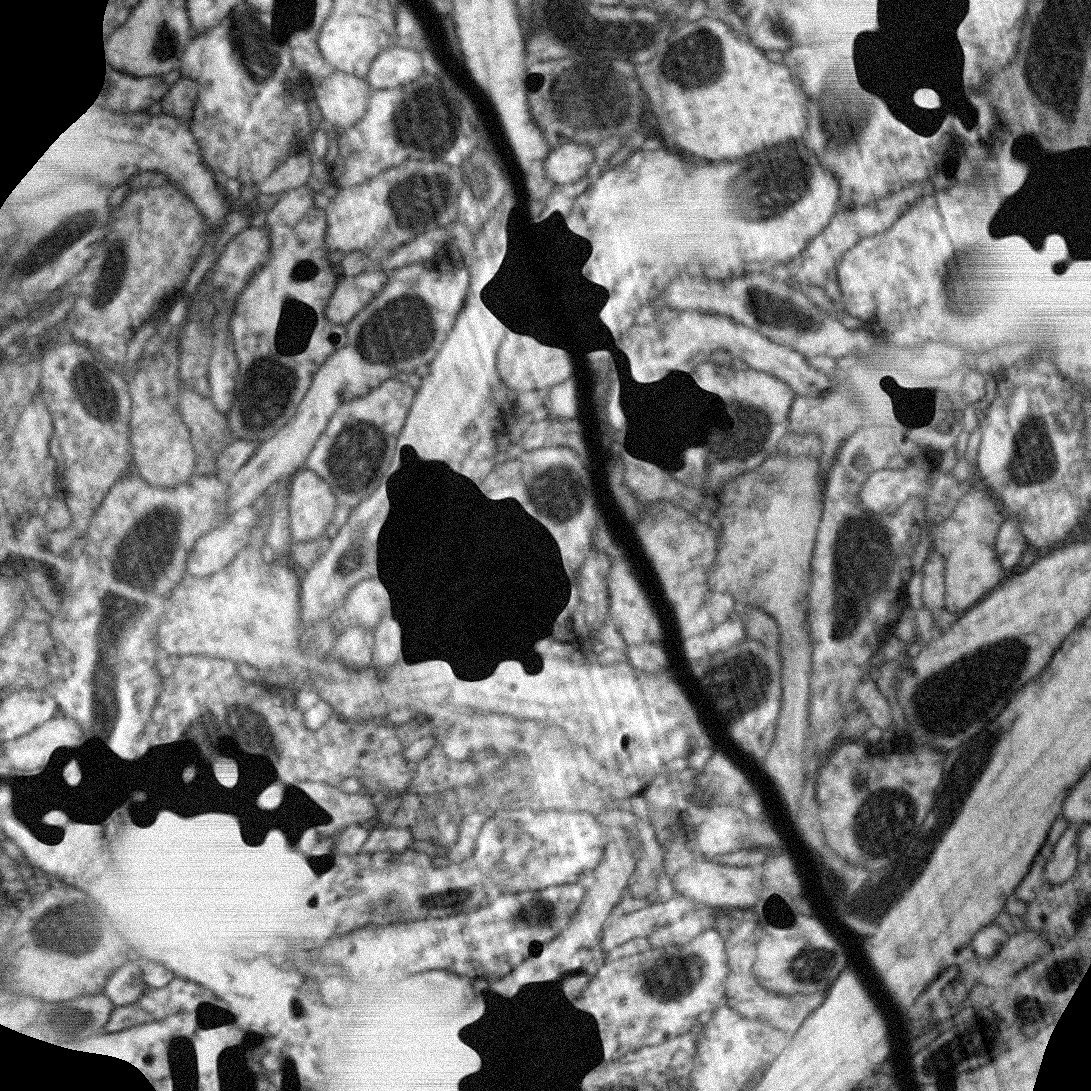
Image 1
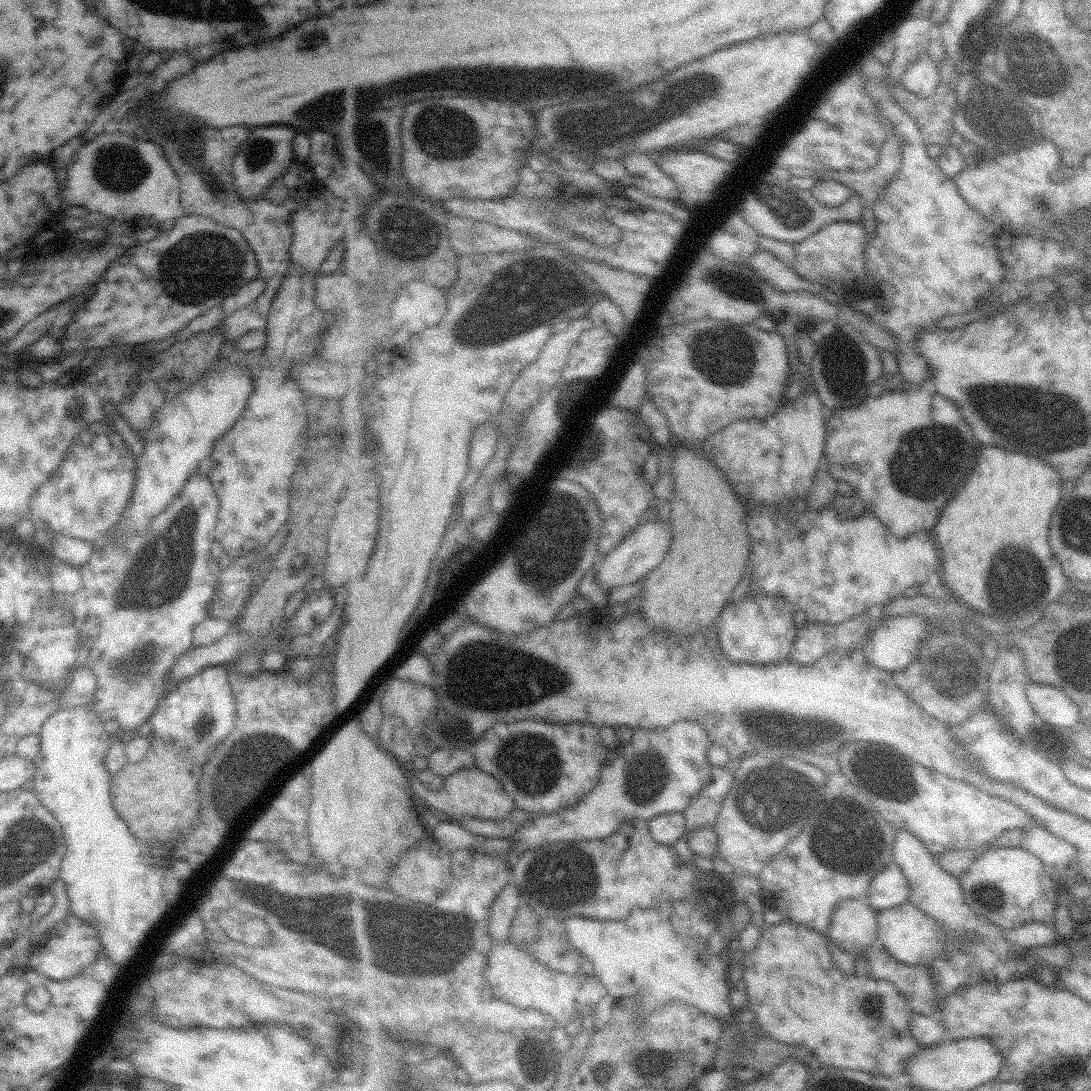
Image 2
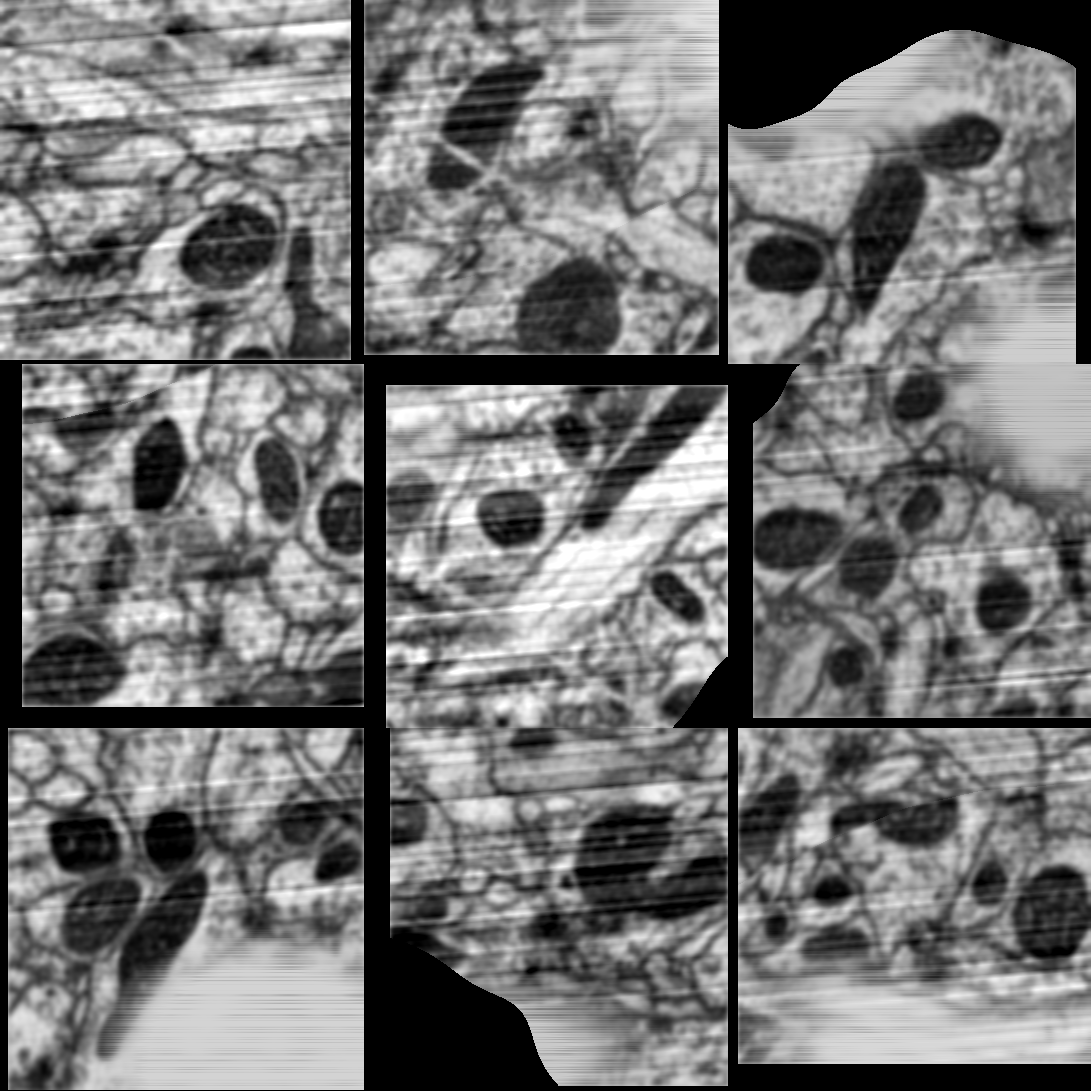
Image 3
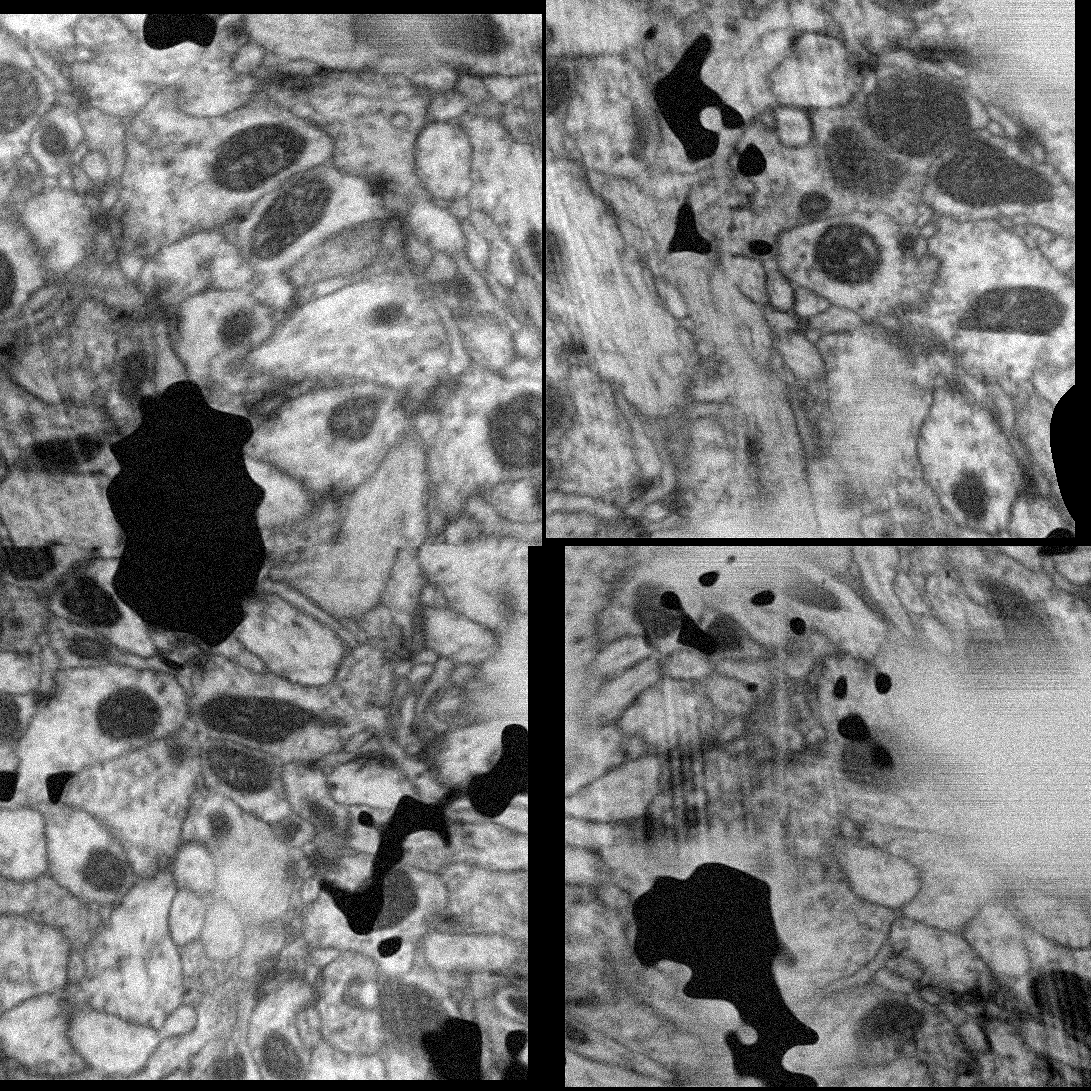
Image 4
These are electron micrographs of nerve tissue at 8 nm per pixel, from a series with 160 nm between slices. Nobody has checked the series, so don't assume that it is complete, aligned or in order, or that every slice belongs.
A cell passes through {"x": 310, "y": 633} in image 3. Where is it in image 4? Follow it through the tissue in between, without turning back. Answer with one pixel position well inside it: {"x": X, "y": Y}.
{"x": 448, "y": 104}

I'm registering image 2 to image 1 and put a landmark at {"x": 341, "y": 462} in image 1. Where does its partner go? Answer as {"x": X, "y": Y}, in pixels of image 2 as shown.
{"x": 522, "y": 777}

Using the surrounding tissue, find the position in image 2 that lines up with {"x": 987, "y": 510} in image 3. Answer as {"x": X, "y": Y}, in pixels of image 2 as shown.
{"x": 706, "y": 995}

